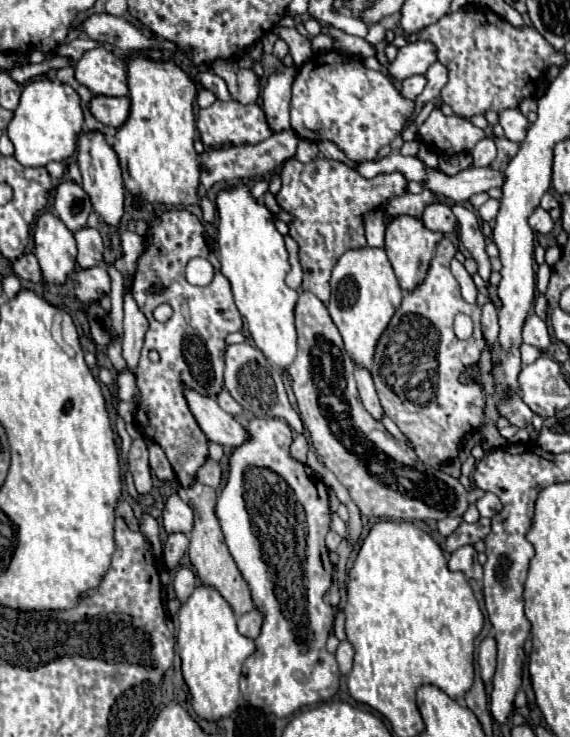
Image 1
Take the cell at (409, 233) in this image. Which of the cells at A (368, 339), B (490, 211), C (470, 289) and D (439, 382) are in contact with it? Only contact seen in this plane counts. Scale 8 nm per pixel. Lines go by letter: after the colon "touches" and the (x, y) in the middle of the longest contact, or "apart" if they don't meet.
A: touches (393, 270)
B: apart
C: apart
D: touches (428, 268)

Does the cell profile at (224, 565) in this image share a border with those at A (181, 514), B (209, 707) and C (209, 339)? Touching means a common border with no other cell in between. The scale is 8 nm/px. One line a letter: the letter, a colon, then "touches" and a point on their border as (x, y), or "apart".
A: touches (190, 509)
B: touches (221, 596)
C: touches (188, 486)

